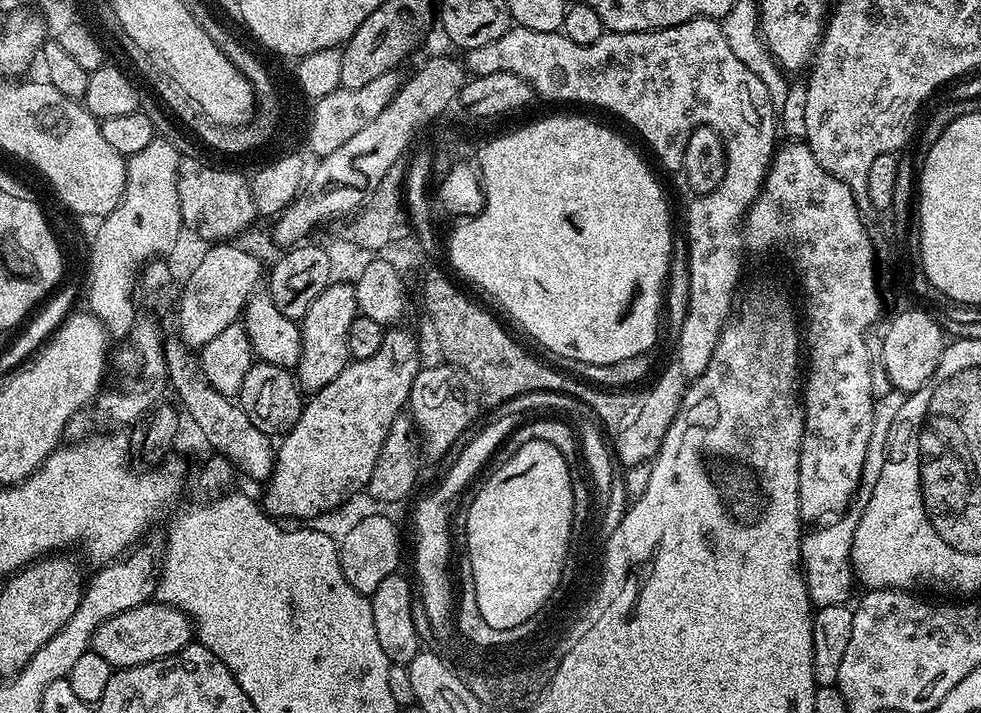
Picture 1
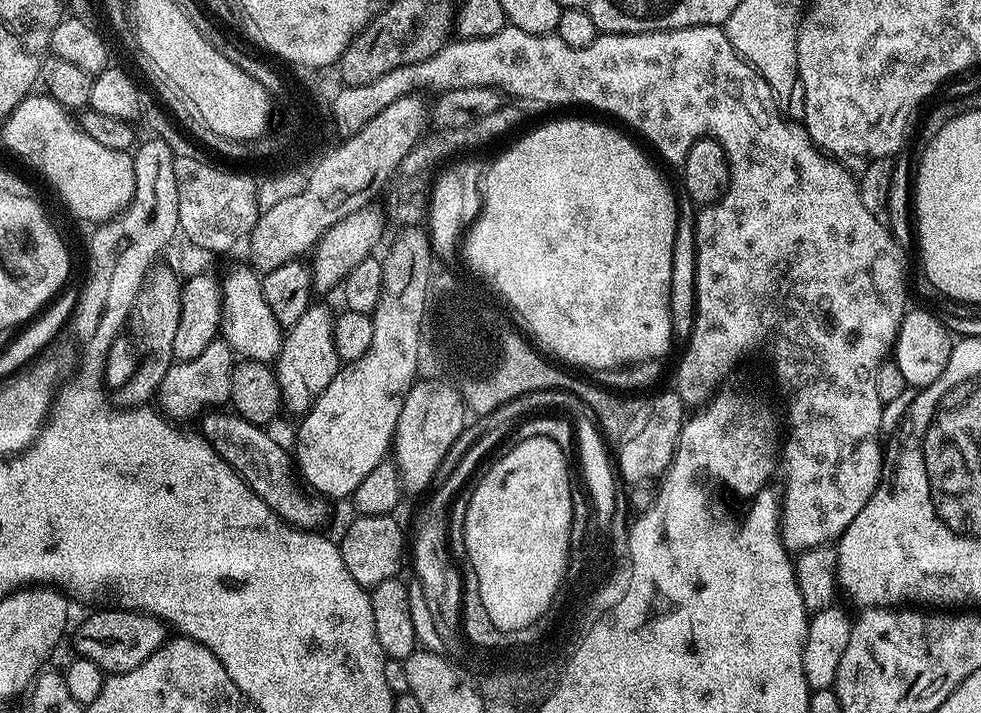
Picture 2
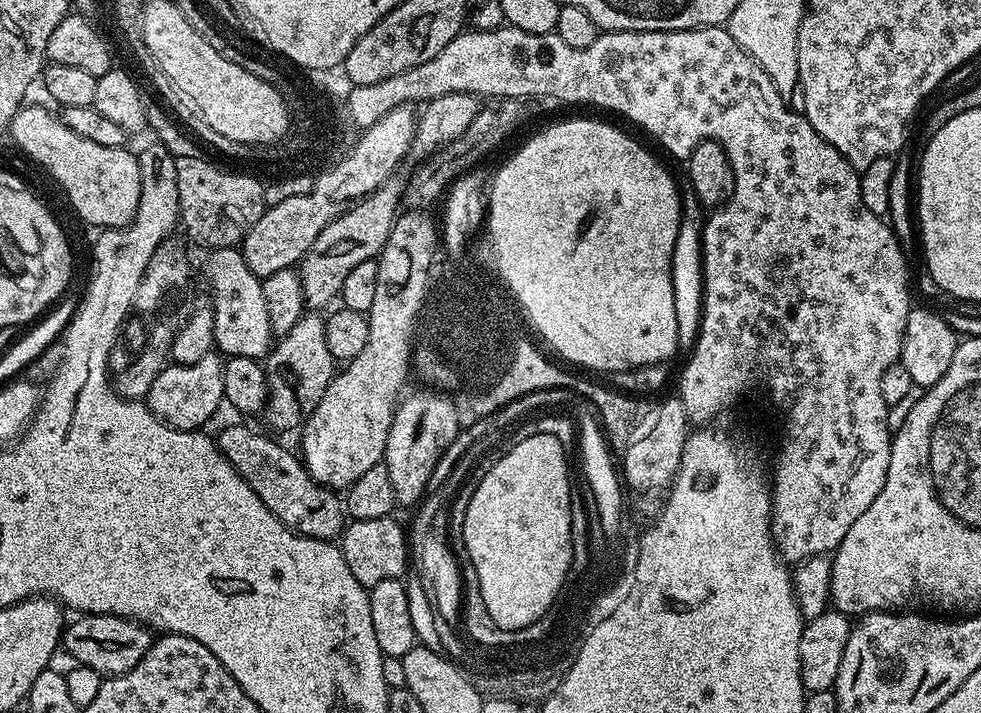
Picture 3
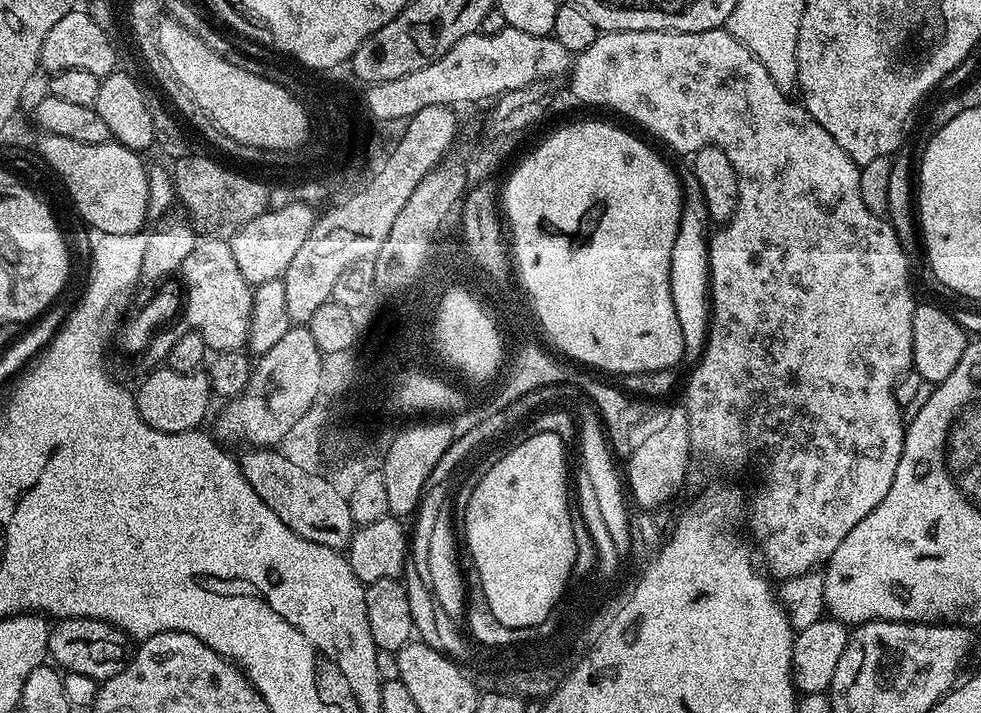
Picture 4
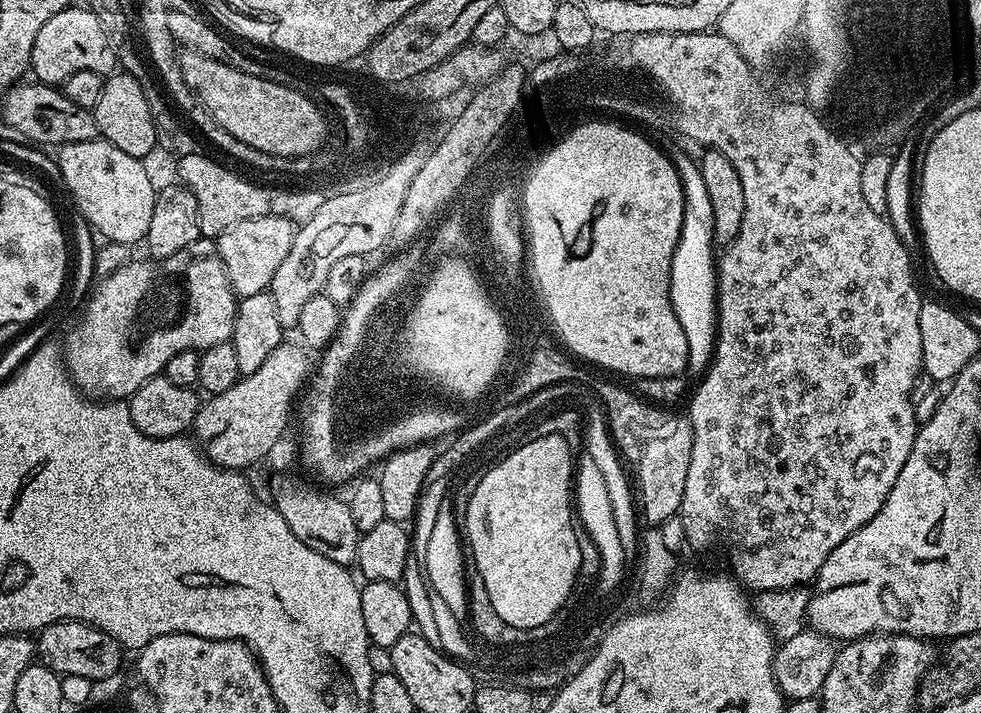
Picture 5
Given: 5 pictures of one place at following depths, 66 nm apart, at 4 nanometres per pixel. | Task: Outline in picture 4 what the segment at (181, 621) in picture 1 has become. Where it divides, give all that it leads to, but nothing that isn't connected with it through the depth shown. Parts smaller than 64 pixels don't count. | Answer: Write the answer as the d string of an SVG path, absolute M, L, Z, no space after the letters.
M85 616L57 619L48 633L48 654L57 669L65 673L86 674L98 682L117 676L128 664L133 651L130 638L122 629Z

